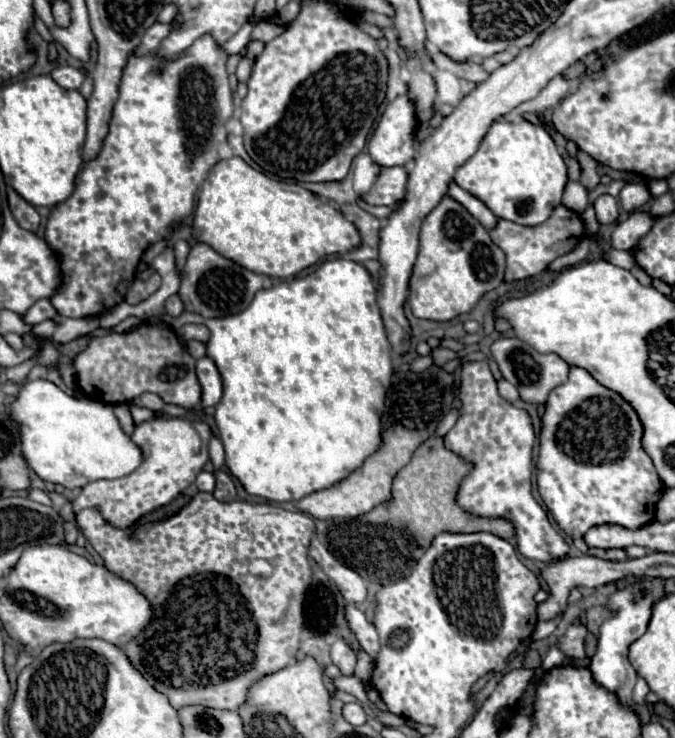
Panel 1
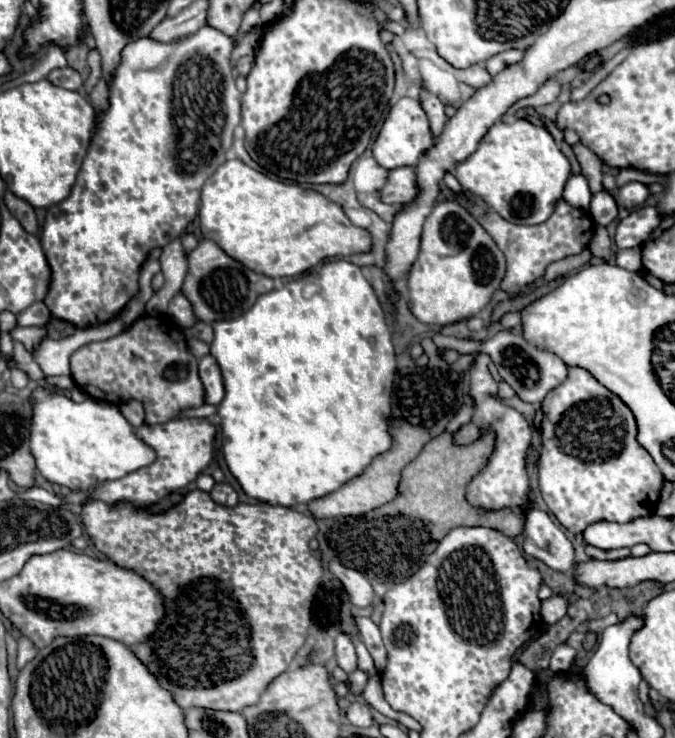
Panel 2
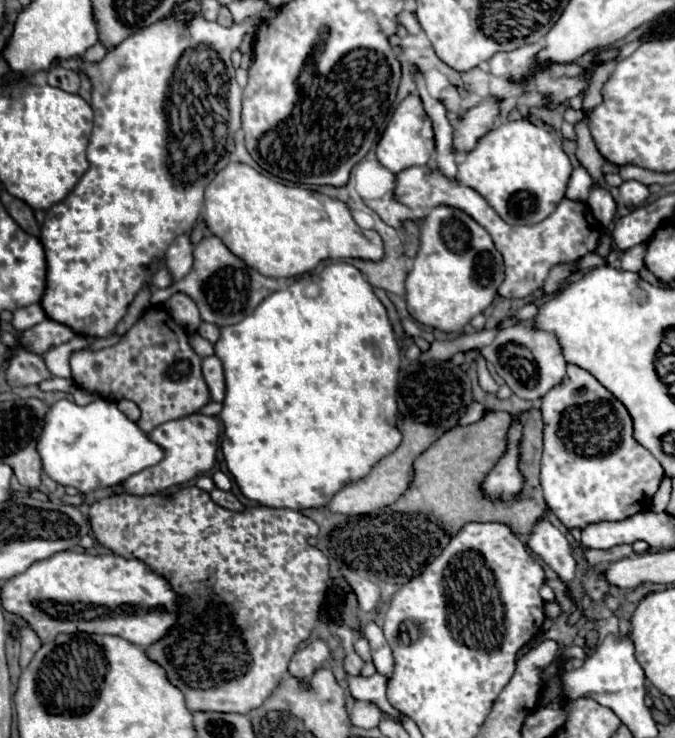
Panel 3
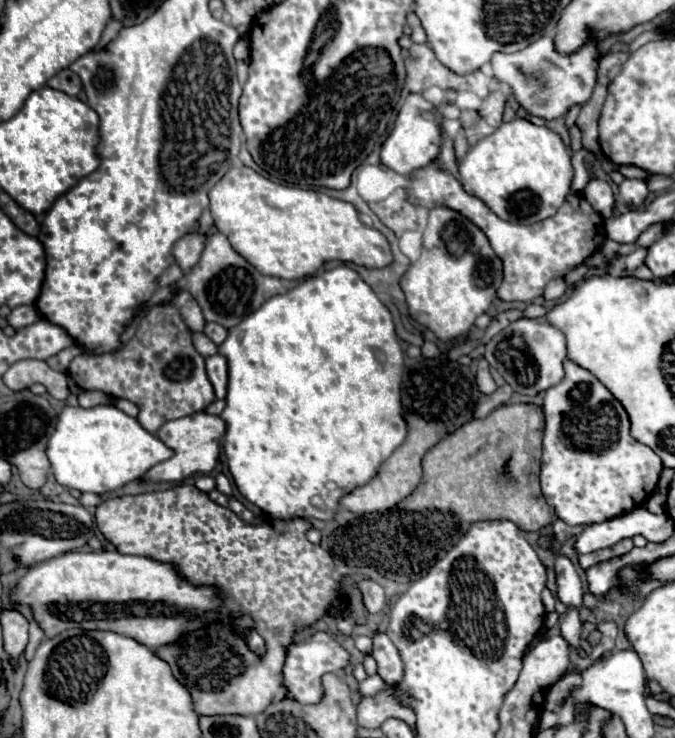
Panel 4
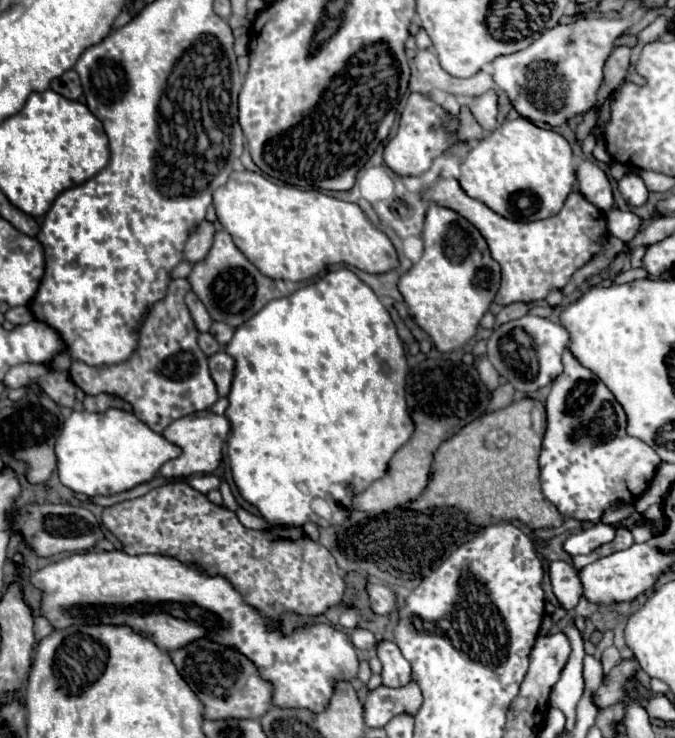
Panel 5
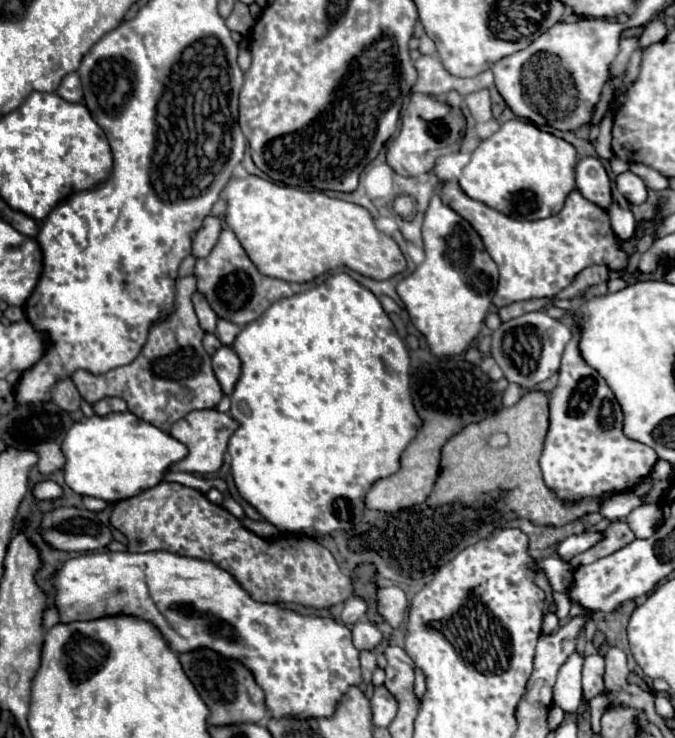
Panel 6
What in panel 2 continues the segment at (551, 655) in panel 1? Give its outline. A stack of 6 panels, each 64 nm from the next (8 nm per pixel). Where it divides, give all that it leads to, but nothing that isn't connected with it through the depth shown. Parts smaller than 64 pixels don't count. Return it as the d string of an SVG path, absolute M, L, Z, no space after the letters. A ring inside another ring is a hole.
M560 644L560 646L554 650L552 658L550 658L550 670L560 672L560 674L568 672L570 666L572 666L572 662L574 662L574 658L576 658L576 654L578 654L578 652L576 652L572 646Z

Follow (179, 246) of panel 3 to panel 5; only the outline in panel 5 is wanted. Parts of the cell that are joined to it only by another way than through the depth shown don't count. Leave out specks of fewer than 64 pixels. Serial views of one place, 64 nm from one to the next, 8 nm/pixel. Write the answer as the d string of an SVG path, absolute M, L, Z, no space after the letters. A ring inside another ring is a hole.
M204 220L204 222L190 234L190 238L188 238L188 242L186 242L186 250L184 250L184 256L186 256L188 262L196 264L196 262L200 262L200 260L206 258L210 246L212 246L212 242L214 242L214 232L216 232L214 224L208 222L208 220Z

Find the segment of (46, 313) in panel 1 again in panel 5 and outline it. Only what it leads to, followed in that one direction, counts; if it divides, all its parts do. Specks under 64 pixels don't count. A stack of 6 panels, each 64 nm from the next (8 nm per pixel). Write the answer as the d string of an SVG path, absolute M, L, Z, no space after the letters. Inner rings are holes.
M14 306L14 308L10 308L4 316L6 316L6 320L10 320L14 326L18 326L18 324L28 324L28 322L34 320L34 316L30 314L28 306Z

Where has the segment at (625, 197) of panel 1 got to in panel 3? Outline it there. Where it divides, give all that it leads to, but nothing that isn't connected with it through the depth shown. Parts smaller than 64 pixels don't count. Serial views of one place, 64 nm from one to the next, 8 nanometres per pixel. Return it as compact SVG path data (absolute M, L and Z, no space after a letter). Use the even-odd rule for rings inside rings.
M628 180L620 186L620 196L626 202L626 206L630 206L630 208L642 206L646 202L648 194L650 194L648 186L644 186L642 182L636 182L636 180Z

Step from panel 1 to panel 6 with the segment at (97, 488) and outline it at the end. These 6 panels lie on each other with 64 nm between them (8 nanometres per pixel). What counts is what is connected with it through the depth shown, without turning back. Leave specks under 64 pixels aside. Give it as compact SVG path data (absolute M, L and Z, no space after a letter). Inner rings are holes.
M194 410L190 412L186 418L178 420L172 428L170 428L170 436L174 436L176 440L180 440L182 444L188 446L188 456L180 462L176 462L170 470L180 470L180 472L190 472L190 474L208 474L208 472L216 472L222 462L224 462L224 452L226 452L226 444L228 438L234 434L234 430L238 428L238 422L218 410Z

